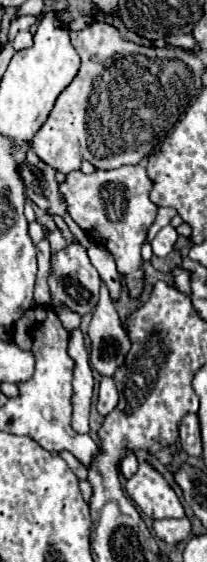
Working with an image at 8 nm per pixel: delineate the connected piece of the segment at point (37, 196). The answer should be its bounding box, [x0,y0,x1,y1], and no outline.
[19,161,67,217]

